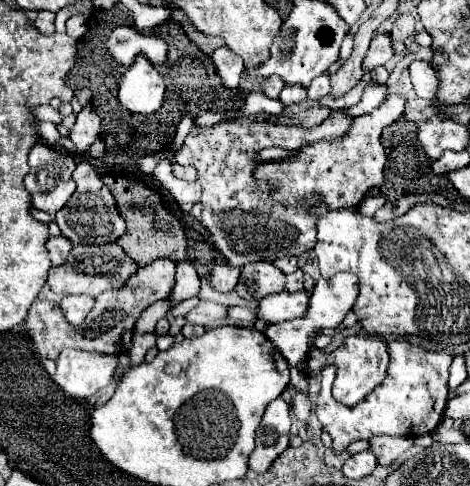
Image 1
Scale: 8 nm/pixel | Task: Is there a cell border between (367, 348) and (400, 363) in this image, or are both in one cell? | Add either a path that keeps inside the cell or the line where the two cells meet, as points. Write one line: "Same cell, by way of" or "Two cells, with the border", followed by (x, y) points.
Two cells, with the border (371, 394), (387, 377), (390, 356), (386, 341)

